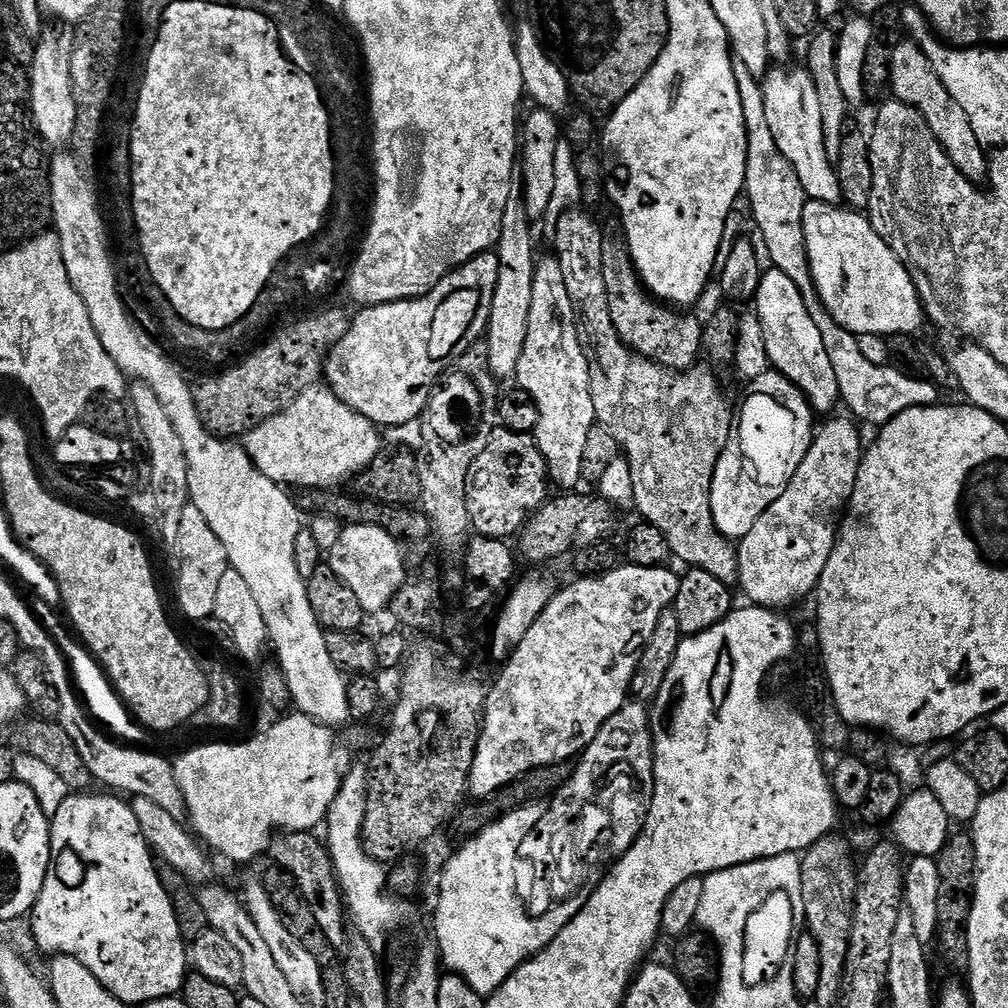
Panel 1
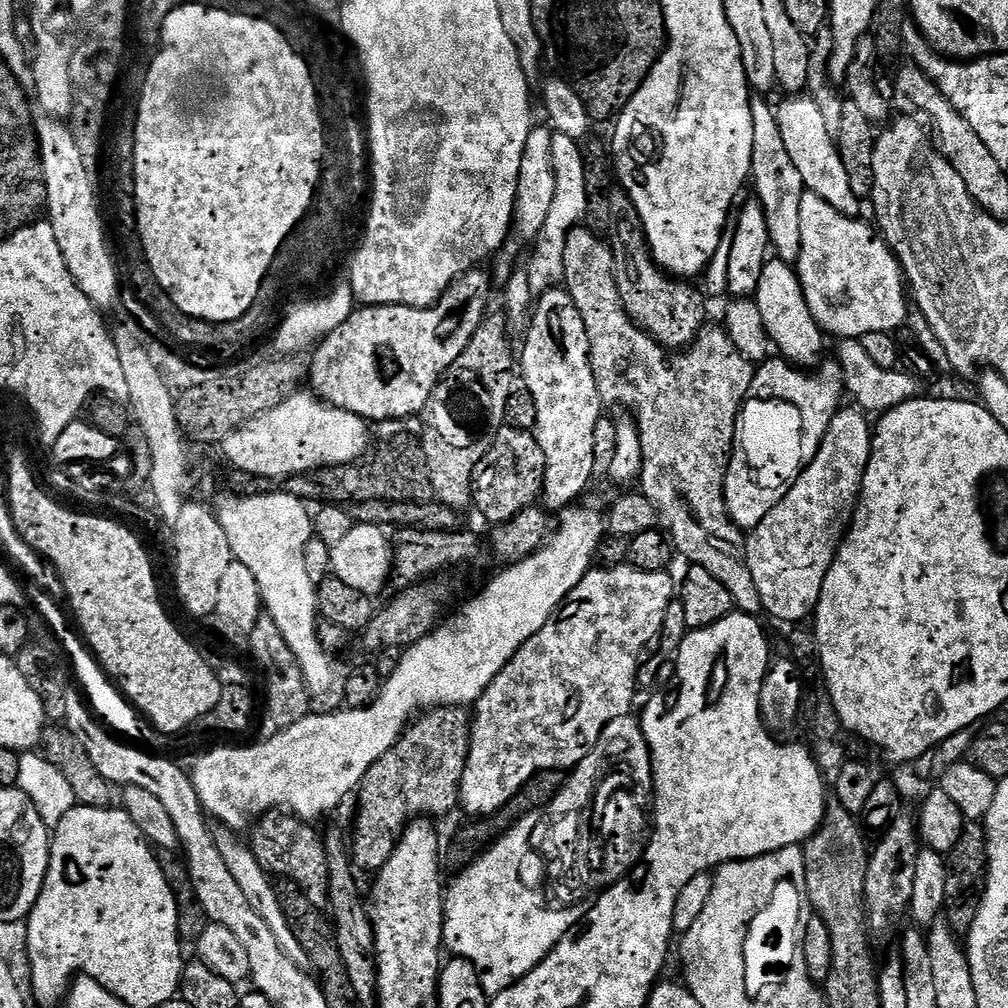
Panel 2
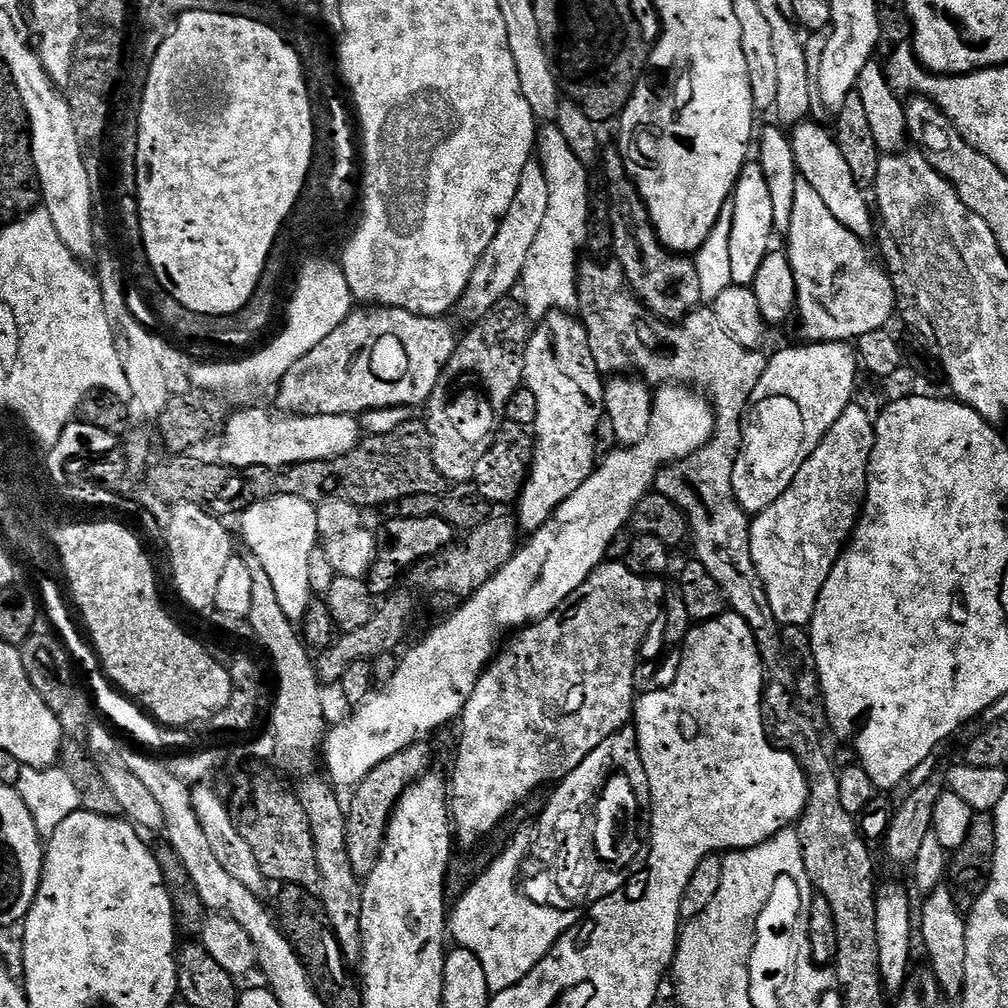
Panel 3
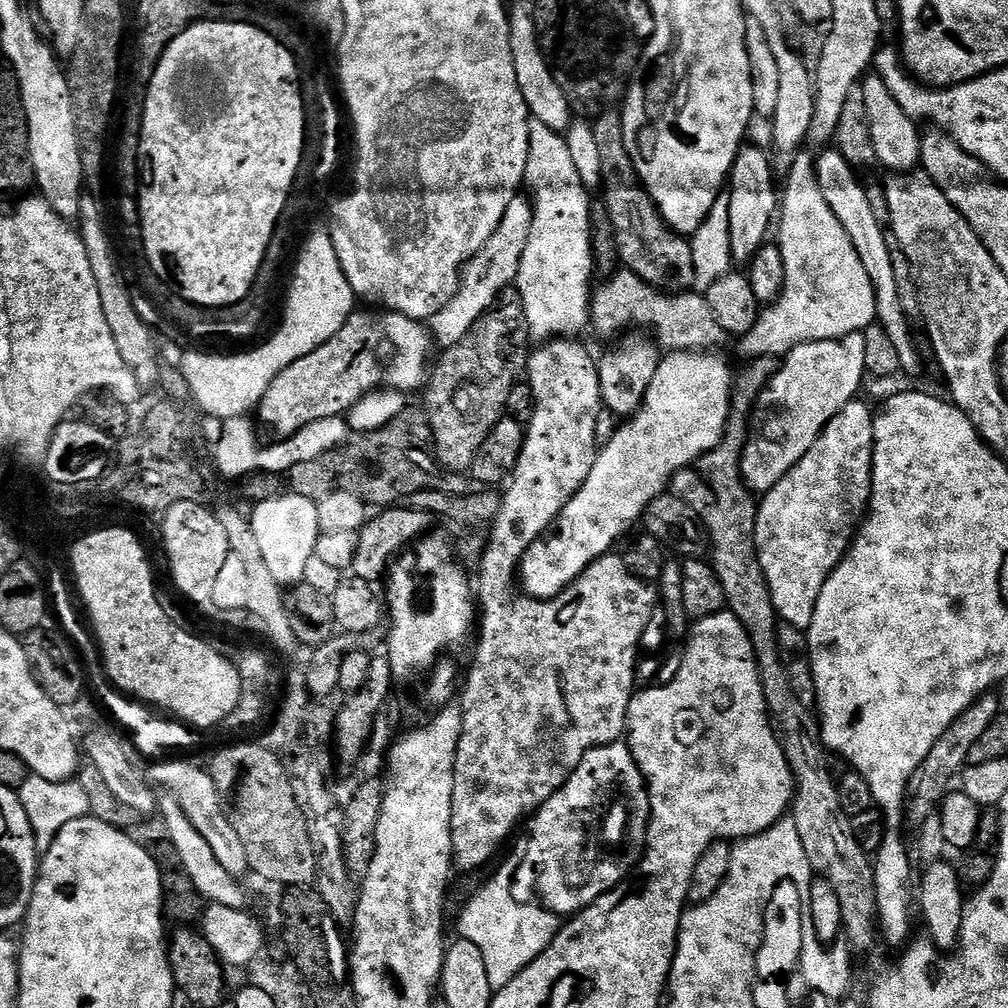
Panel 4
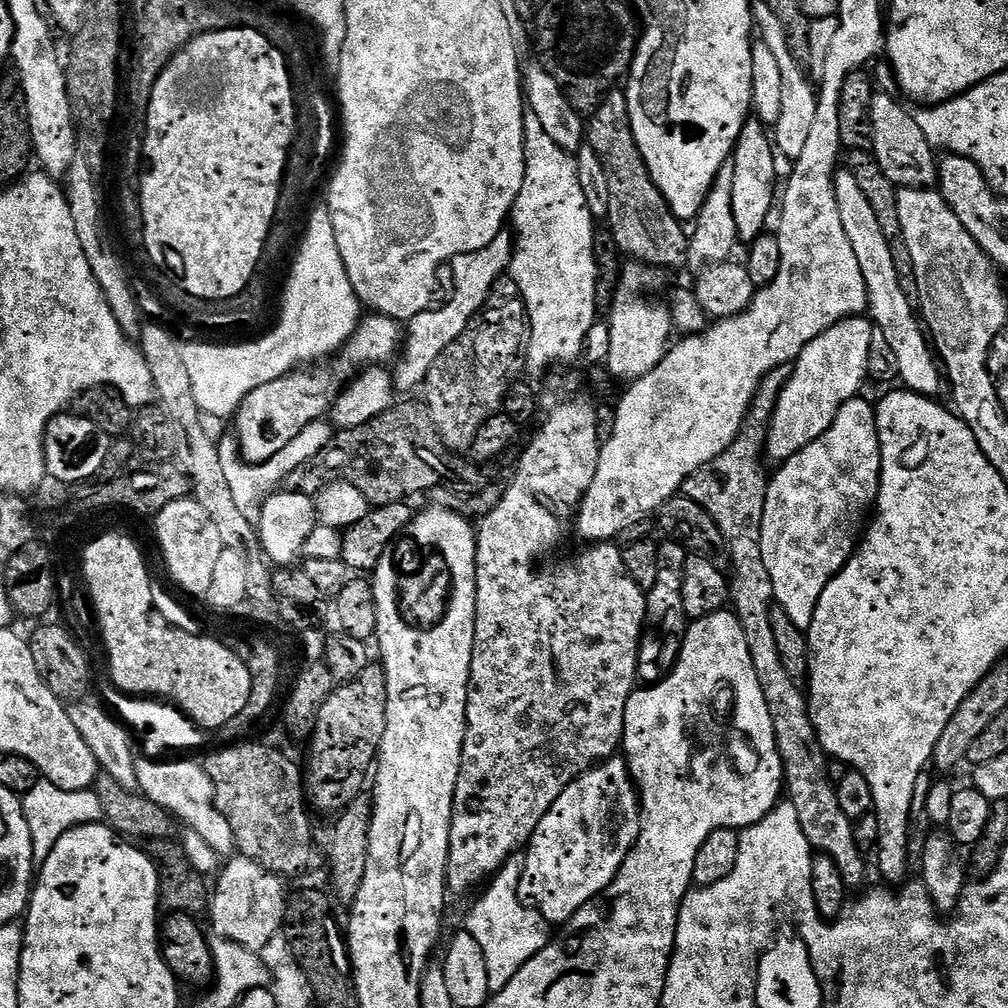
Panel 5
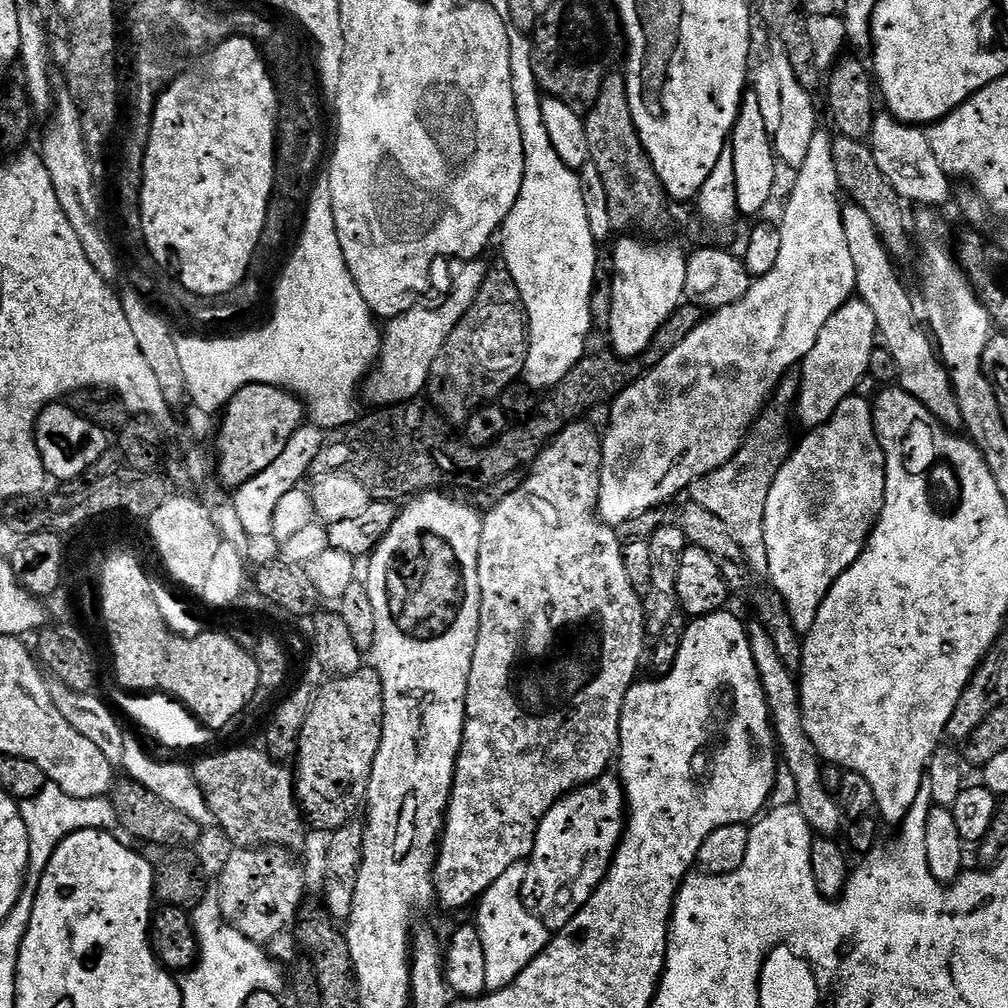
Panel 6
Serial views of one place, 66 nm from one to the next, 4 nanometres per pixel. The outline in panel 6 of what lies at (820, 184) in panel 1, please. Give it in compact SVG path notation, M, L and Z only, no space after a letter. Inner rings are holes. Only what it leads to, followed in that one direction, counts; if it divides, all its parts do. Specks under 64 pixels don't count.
M848 202L842 208L842 226L846 230L846 246L850 246L850 259L854 261L856 292L859 299L874 310L879 339L894 354L898 362L898 384L909 392L926 410L930 410L933 421L939 422L949 430L956 430L964 423L960 407L956 401L956 392L948 379L948 370L944 367L929 333L916 325L916 312L912 309L912 296L904 289L900 281L897 265L892 255L884 249L870 214L862 206Z

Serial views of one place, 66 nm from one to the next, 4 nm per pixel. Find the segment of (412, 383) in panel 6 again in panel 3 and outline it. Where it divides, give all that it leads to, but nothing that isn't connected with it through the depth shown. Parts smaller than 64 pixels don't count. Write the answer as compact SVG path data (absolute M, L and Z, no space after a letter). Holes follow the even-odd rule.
M539 159L526 162L522 170L522 178L518 182L518 190L514 190L514 202L510 202L510 210L500 220L498 234L494 234L494 242L486 246L478 266L474 266L474 274L470 274L464 297L460 299L458 313L469 325L479 322L496 303L511 297L512 287L519 285L526 266L526 258L534 246L534 238L538 238L538 230L542 230L542 222L546 218L546 209L550 206L550 188L546 186L546 176Z

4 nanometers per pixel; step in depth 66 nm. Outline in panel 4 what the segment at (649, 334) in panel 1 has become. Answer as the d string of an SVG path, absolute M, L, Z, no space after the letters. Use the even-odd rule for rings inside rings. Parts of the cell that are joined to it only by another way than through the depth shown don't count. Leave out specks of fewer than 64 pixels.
M616 110L603 112L601 116L595 117L592 129L594 130L594 139L598 141L598 151L602 158L602 174L604 175L602 202L608 208L610 222L614 222L614 234L621 265L629 268L634 274L638 274L638 278L645 280L651 288L658 288L665 294L679 294L695 289L692 245L679 232L673 232L669 228L668 223L660 217L656 203L652 201L650 194L641 184L638 174L634 170L634 162L626 150L624 122L621 113Z

